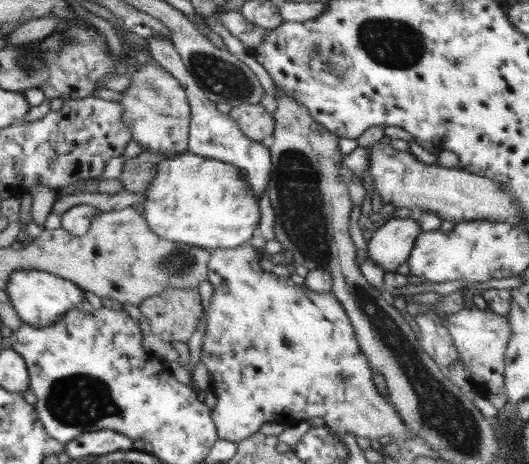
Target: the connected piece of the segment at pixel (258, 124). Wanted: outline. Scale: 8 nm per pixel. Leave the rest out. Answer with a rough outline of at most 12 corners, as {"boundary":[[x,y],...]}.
{"boundary":[[259,104],[228,114],[253,142],[274,134],[275,120]]}

